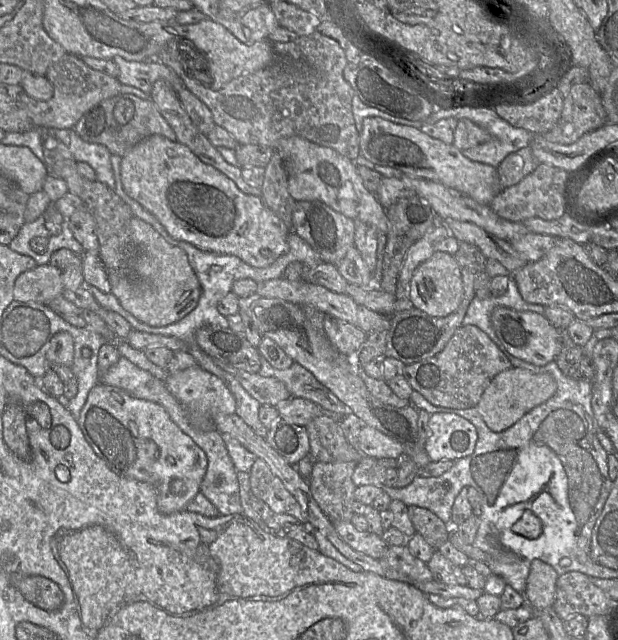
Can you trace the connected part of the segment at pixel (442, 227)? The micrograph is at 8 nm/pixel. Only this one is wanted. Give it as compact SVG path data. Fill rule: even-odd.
M437 218L434 227L409 248L400 270L395 295L407 297L415 269L435 252L442 251L454 255L459 247L458 239L449 231L443 221Z

